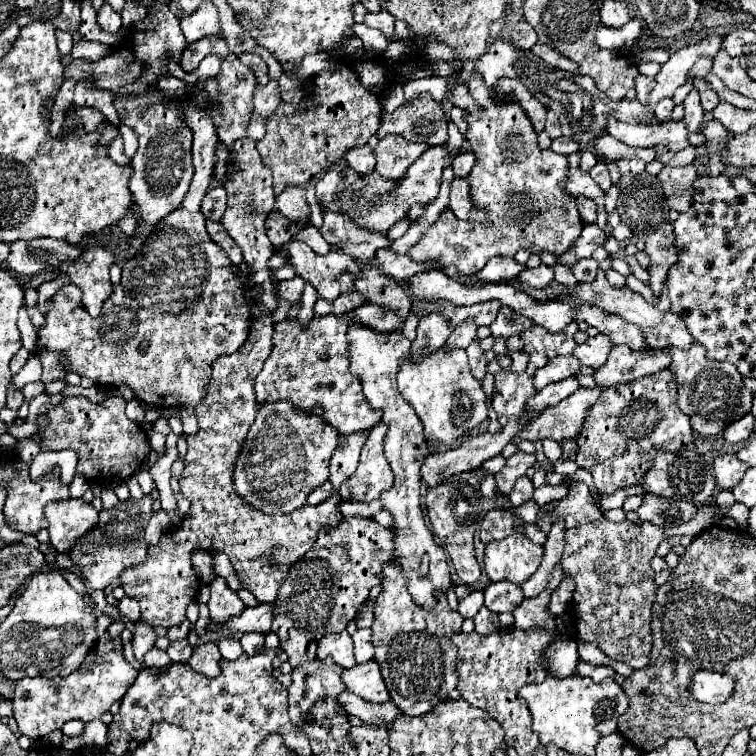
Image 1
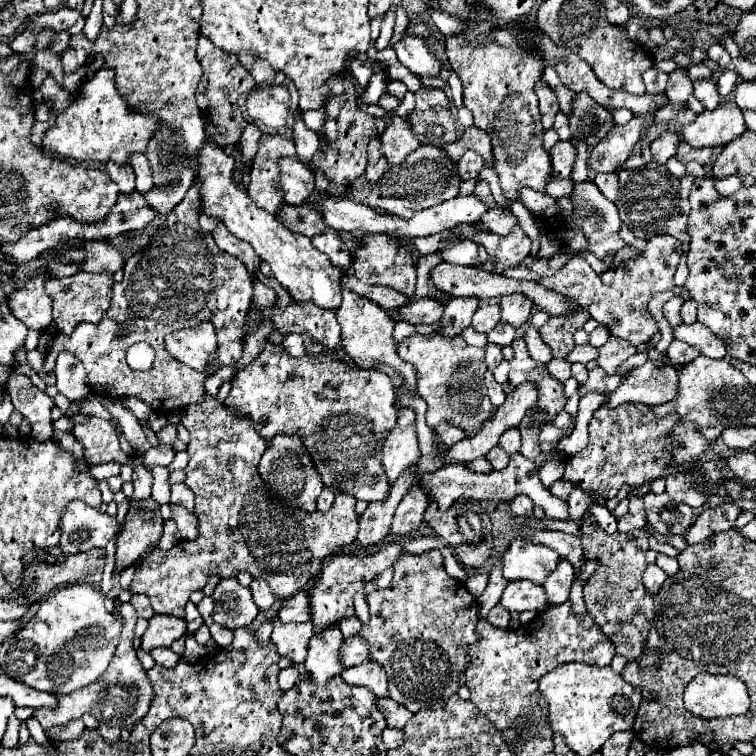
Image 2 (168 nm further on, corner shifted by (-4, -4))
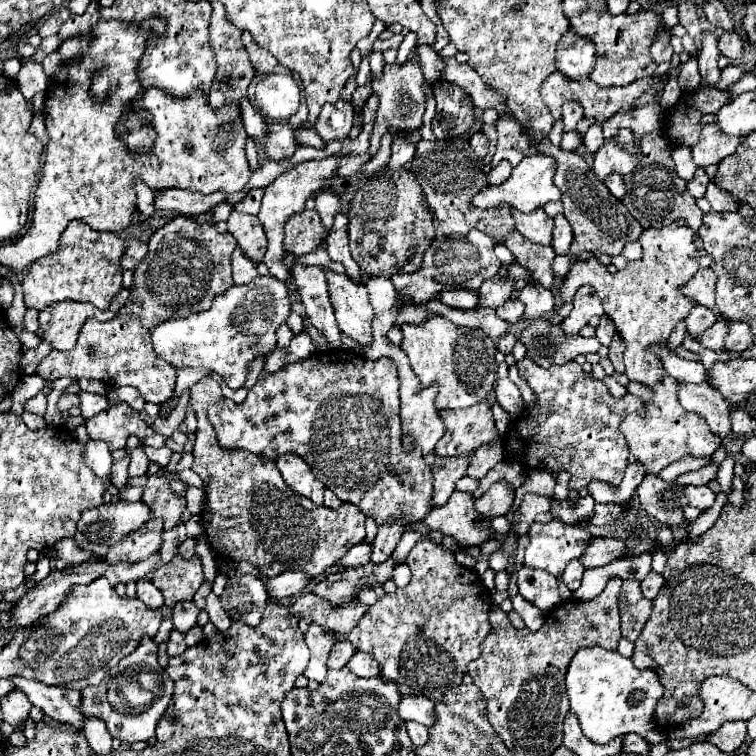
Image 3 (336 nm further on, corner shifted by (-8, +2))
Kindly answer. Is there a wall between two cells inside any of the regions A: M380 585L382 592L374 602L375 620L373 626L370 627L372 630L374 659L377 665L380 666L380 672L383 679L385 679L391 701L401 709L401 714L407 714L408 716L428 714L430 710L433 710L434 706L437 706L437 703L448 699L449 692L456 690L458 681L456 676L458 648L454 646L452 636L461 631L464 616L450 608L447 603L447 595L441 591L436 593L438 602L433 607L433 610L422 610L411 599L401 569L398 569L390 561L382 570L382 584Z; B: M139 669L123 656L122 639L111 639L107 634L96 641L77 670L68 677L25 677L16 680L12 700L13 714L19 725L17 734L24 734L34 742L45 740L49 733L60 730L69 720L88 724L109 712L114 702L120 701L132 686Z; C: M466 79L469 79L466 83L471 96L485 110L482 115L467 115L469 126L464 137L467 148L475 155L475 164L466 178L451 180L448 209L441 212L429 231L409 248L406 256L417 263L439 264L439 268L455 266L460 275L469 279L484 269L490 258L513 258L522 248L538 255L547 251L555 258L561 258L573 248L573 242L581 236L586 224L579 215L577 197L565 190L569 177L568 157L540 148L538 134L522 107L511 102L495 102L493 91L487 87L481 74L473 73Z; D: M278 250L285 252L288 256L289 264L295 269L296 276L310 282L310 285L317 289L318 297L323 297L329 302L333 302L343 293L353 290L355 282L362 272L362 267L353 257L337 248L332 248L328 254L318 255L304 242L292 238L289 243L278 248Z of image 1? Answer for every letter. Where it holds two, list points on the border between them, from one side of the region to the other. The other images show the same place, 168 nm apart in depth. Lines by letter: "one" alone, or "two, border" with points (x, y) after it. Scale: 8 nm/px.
A: one
B: one
C: two, border (466, 178), (470, 202), (486, 215), (485, 220), (460, 219), (448, 209)
D: one

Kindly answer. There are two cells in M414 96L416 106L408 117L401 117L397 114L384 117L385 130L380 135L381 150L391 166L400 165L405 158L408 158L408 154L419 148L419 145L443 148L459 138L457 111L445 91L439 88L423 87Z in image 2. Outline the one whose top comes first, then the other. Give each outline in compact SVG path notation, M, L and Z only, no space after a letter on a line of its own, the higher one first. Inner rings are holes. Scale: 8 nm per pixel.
M423 87L414 94L416 106L408 116L419 145L443 148L459 138L457 111L439 88Z
M393 114L384 118L385 130L380 135L382 154L391 166L400 165L408 154L419 148L419 142L414 130L410 129L408 117Z

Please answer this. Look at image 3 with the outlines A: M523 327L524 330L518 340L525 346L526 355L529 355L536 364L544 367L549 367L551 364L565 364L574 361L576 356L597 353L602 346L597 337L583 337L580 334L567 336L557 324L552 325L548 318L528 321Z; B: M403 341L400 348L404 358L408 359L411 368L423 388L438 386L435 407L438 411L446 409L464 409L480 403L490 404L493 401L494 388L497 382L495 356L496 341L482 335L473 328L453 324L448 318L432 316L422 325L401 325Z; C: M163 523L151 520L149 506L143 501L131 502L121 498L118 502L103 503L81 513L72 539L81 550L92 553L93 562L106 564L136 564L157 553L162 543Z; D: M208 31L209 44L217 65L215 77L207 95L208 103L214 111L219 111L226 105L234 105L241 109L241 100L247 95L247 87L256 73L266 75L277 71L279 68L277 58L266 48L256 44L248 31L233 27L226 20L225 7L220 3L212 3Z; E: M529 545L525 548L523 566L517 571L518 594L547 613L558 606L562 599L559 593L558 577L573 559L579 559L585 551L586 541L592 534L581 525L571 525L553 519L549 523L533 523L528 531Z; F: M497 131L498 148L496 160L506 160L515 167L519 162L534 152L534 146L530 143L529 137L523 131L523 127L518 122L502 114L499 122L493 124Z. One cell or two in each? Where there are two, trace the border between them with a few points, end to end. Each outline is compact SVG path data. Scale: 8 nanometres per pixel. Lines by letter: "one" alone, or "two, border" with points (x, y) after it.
A: one
B: one
C: two, border (150, 519), (142, 526), (116, 540), (103, 554), (92, 555)
D: two, border (242, 31), (242, 44), (252, 68), (256, 72)
E: two, border (525, 566), (544, 569), (557, 577)
F: one

